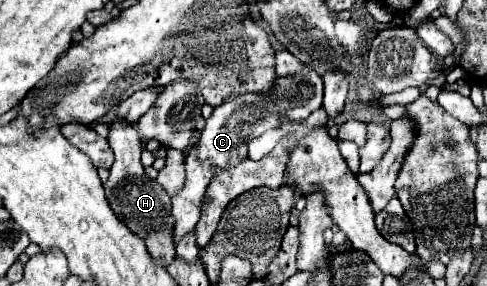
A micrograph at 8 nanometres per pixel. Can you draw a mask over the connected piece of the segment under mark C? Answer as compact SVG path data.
M304 64L306 74L302 78L280 76L274 82L274 90L270 94L236 94L226 98L222 106L216 106L212 116L206 120L204 130L200 132L198 142L190 148L186 156L186 182L184 188L172 196L172 214L176 218L174 224L174 240L178 242L186 232L190 232L198 218L204 204L204 192L212 178L212 168L232 168L238 162L248 158L248 142L270 128L278 128L282 118L290 118L290 122L302 122L314 110L322 108L322 76L314 74L310 66Z

